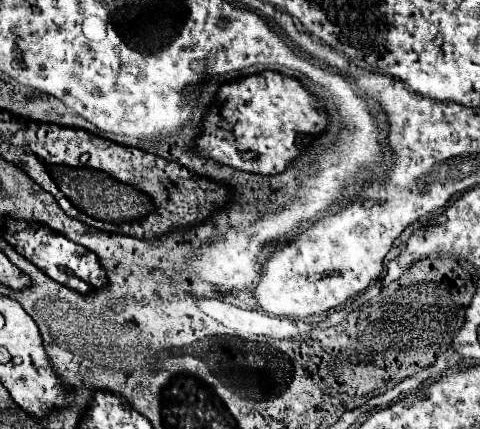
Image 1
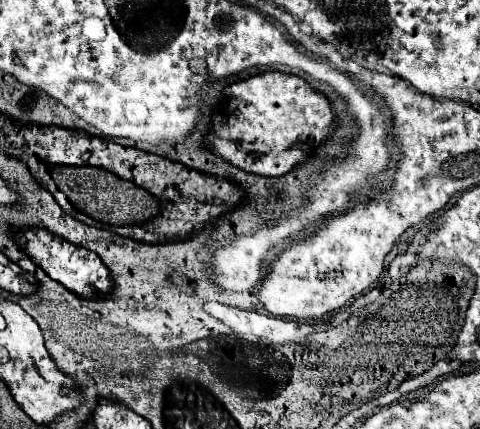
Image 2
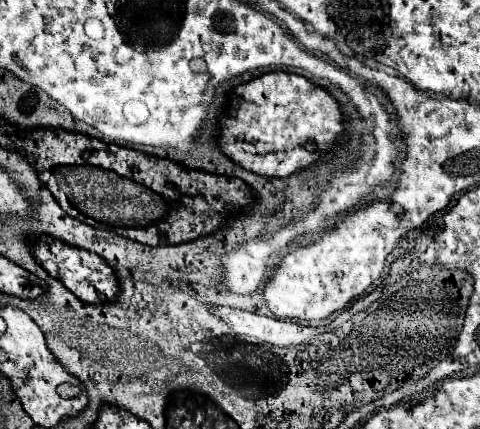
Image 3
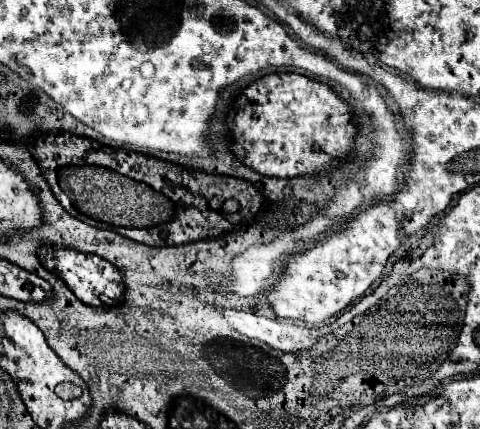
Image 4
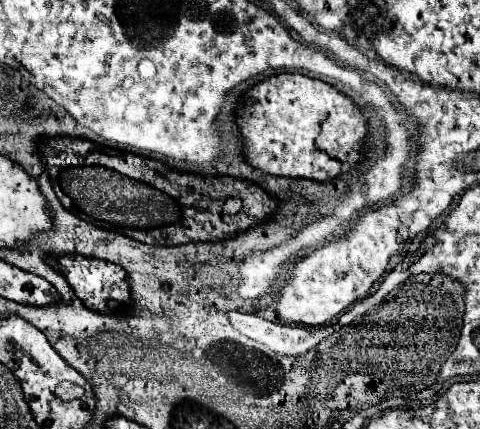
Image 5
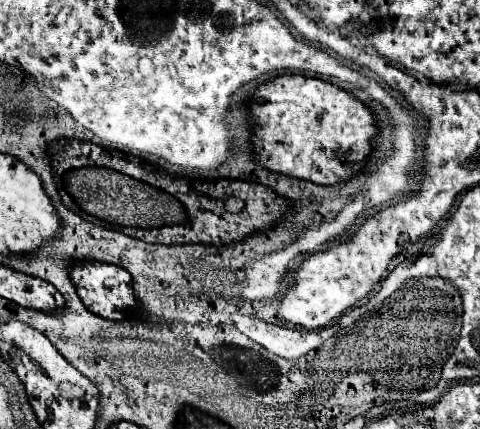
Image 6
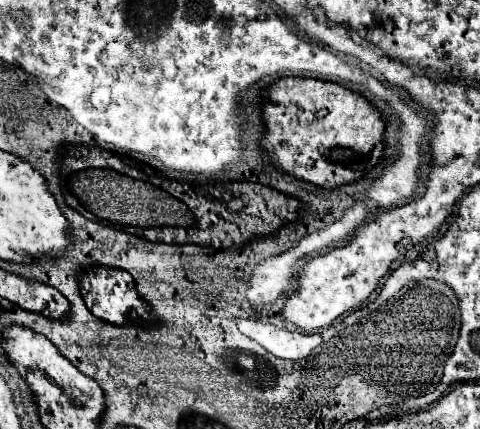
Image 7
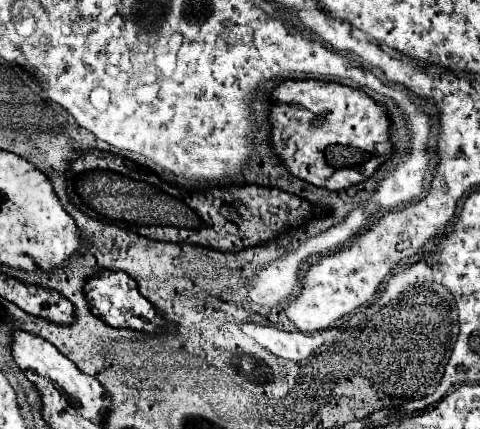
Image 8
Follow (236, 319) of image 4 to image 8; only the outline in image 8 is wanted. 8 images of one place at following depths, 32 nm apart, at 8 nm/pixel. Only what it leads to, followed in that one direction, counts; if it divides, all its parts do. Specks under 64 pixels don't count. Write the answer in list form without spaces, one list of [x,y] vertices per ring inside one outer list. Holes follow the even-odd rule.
[[[242,324],[240,328],[272,354],[294,362],[300,362],[312,356],[326,342],[320,332],[316,334],[284,332],[274,326],[258,326],[258,324]]]

